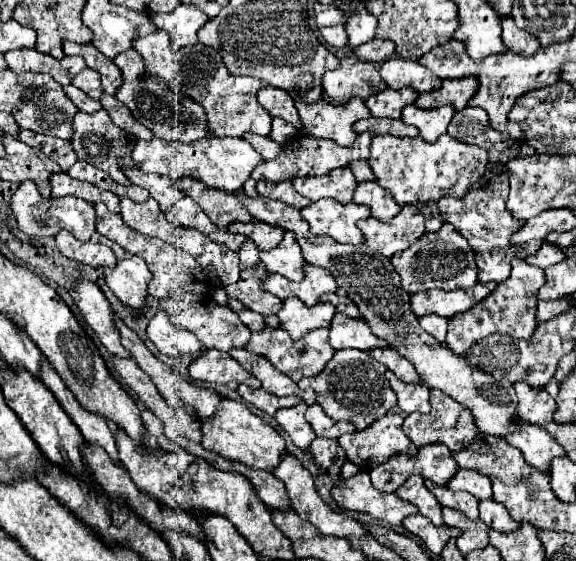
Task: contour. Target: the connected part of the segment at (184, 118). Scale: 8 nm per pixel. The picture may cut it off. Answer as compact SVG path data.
M126 50L114 58L114 64L122 70L122 86L116 92L116 98L128 106L128 110L142 122L156 138L164 140L182 140L182 142L192 142L198 138L206 136L206 122L204 122L204 110L198 106L198 102L188 100L188 98L168 98L170 88L162 78L146 76L144 68L144 58L134 50Z

